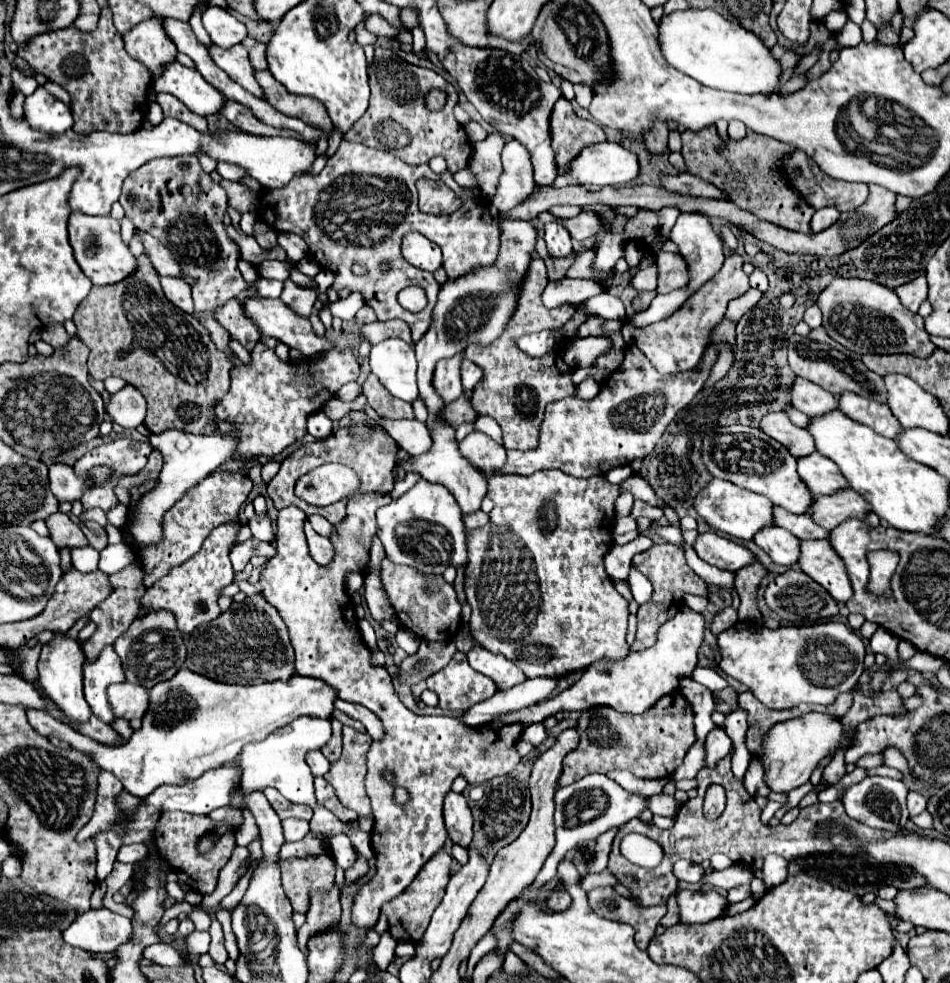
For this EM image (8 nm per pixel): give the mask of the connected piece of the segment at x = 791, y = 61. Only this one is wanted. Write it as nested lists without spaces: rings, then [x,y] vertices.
[[[779,45],[773,47],[773,57],[781,63],[781,69],[783,69],[783,71],[793,69],[795,63],[799,61],[799,57],[797,57],[791,49],[783,49],[783,47],[779,47]]]

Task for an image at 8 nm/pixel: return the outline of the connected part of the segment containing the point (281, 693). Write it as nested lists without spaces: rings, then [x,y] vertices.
[[[183,667],[173,679],[161,681],[149,689],[149,711],[143,717],[143,727],[133,731],[125,745],[101,745],[75,731],[71,725],[53,719],[47,711],[29,709],[27,719],[39,735],[57,737],[87,753],[101,769],[111,771],[131,795],[147,797],[163,783],[185,783],[185,779],[195,779],[203,771],[235,763],[247,743],[265,739],[271,731],[285,727],[299,715],[329,719],[335,709],[335,699],[337,691],[313,677],[293,675],[287,681],[225,685]]]

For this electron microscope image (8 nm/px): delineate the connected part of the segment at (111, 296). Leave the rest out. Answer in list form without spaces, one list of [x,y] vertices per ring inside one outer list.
[[[141,255],[137,259],[137,271],[133,271],[129,279],[105,287],[91,287],[91,293],[79,303],[75,311],[73,323],[77,325],[77,337],[85,341],[85,345],[91,349],[89,375],[101,381],[111,375],[121,377],[145,395],[147,401],[145,427],[151,433],[181,429],[201,435],[213,435],[217,431],[213,407],[229,391],[231,363],[227,361],[225,353],[213,345],[209,333],[193,315],[169,303],[159,285],[159,275],[149,263],[147,255]]]

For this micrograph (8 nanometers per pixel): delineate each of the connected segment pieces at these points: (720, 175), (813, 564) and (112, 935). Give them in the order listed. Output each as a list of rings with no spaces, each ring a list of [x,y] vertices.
[[[709,125],[701,131],[687,129],[681,133],[681,139],[681,155],[691,175],[707,179],[707,183],[715,183],[715,187],[721,187],[721,191],[729,195],[729,201],[737,203],[737,207],[745,207],[745,211],[755,213],[759,219],[769,219],[769,223],[777,223],[789,231],[811,233],[809,221],[815,209],[809,207],[795,191],[791,191],[785,185],[785,179],[779,175],[779,161],[785,153],[793,151],[793,147],[765,135],[747,133],[745,139],[729,141],[725,149],[719,149],[715,125]]]
[[[803,539],[801,559],[797,561],[797,565],[805,575],[827,589],[833,599],[843,603],[851,599],[849,595],[853,595],[853,589],[845,565],[827,539]]]
[[[91,909],[63,931],[63,939],[89,953],[113,953],[121,943],[129,943],[131,929],[131,919],[109,909]]]

